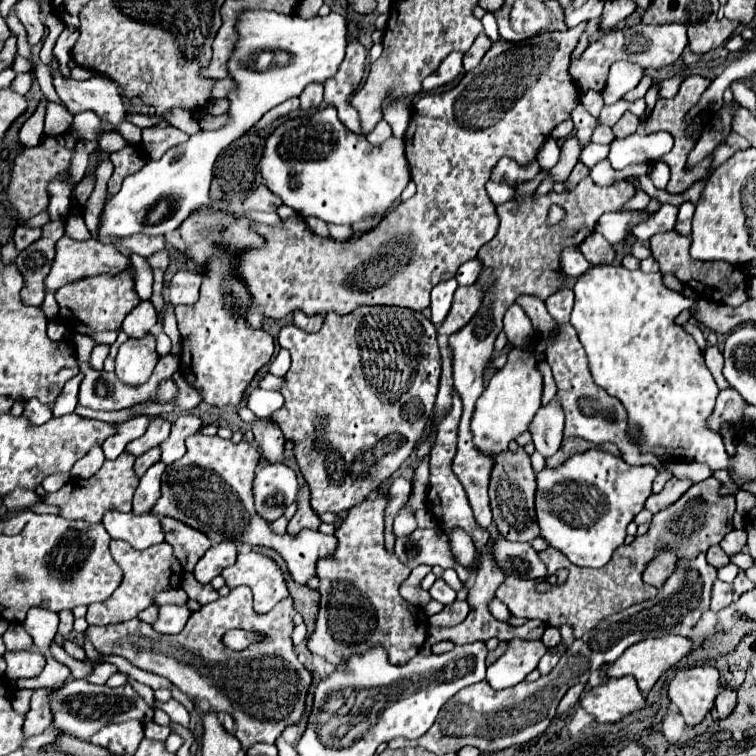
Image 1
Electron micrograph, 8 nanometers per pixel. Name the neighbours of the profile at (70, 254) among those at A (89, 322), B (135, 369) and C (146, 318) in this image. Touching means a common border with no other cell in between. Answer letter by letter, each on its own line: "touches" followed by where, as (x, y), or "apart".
A: touches (93, 275)
B: apart
C: apart

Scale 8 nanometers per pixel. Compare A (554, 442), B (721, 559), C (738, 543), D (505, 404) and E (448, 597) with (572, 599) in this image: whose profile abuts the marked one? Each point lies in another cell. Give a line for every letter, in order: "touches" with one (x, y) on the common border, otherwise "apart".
A: apart
B: touches (711, 546)
C: touches (724, 536)
D: apart
E: apart

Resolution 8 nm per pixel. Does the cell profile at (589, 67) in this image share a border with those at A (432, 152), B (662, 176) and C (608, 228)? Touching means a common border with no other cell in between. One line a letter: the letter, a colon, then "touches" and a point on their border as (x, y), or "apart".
A: touches (572, 79)
B: apart
C: apart

